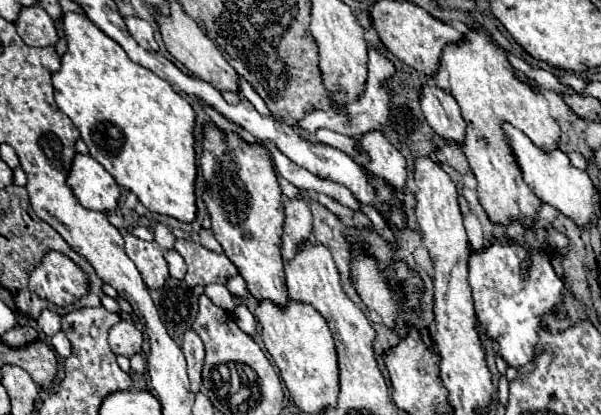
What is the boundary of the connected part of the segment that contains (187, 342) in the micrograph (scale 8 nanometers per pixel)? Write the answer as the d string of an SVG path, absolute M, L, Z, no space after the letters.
M186 330L182 338L182 352L188 362L188 376L190 376L190 390L196 394L202 386L202 364L204 364L204 344L194 330Z

